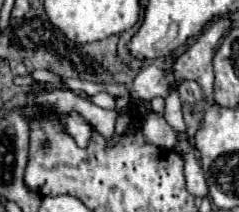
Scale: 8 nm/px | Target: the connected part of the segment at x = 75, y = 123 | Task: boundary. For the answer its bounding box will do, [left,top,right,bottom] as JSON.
[59,113,91,147]

